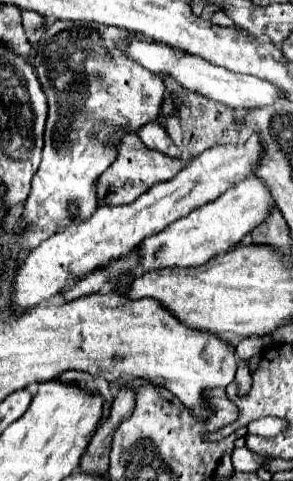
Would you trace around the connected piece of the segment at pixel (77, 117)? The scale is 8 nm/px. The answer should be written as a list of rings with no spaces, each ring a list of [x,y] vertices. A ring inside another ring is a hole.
[[[55,20],[51,28],[43,32],[35,56],[35,74],[41,82],[41,88],[49,100],[49,118],[45,128],[45,148],[43,148],[43,160],[33,176],[31,192],[25,202],[25,214],[23,220],[31,222],[31,228],[25,230],[25,234],[19,236],[23,252],[33,250],[33,246],[39,246],[45,238],[51,238],[51,234],[57,234],[61,226],[69,226],[69,204],[71,200],[79,206],[79,214],[75,220],[85,220],[93,210],[97,208],[95,198],[95,182],[97,178],[109,168],[115,156],[115,148],[111,146],[111,140],[117,140],[123,132],[137,132],[147,122],[153,122],[157,118],[159,106],[165,96],[165,86],[157,74],[149,74],[143,66],[137,66],[137,62],[129,62],[125,54],[117,48],[125,38],[135,36],[127,30],[113,30],[113,26],[101,26],[93,22],[73,22],[73,20]]]

